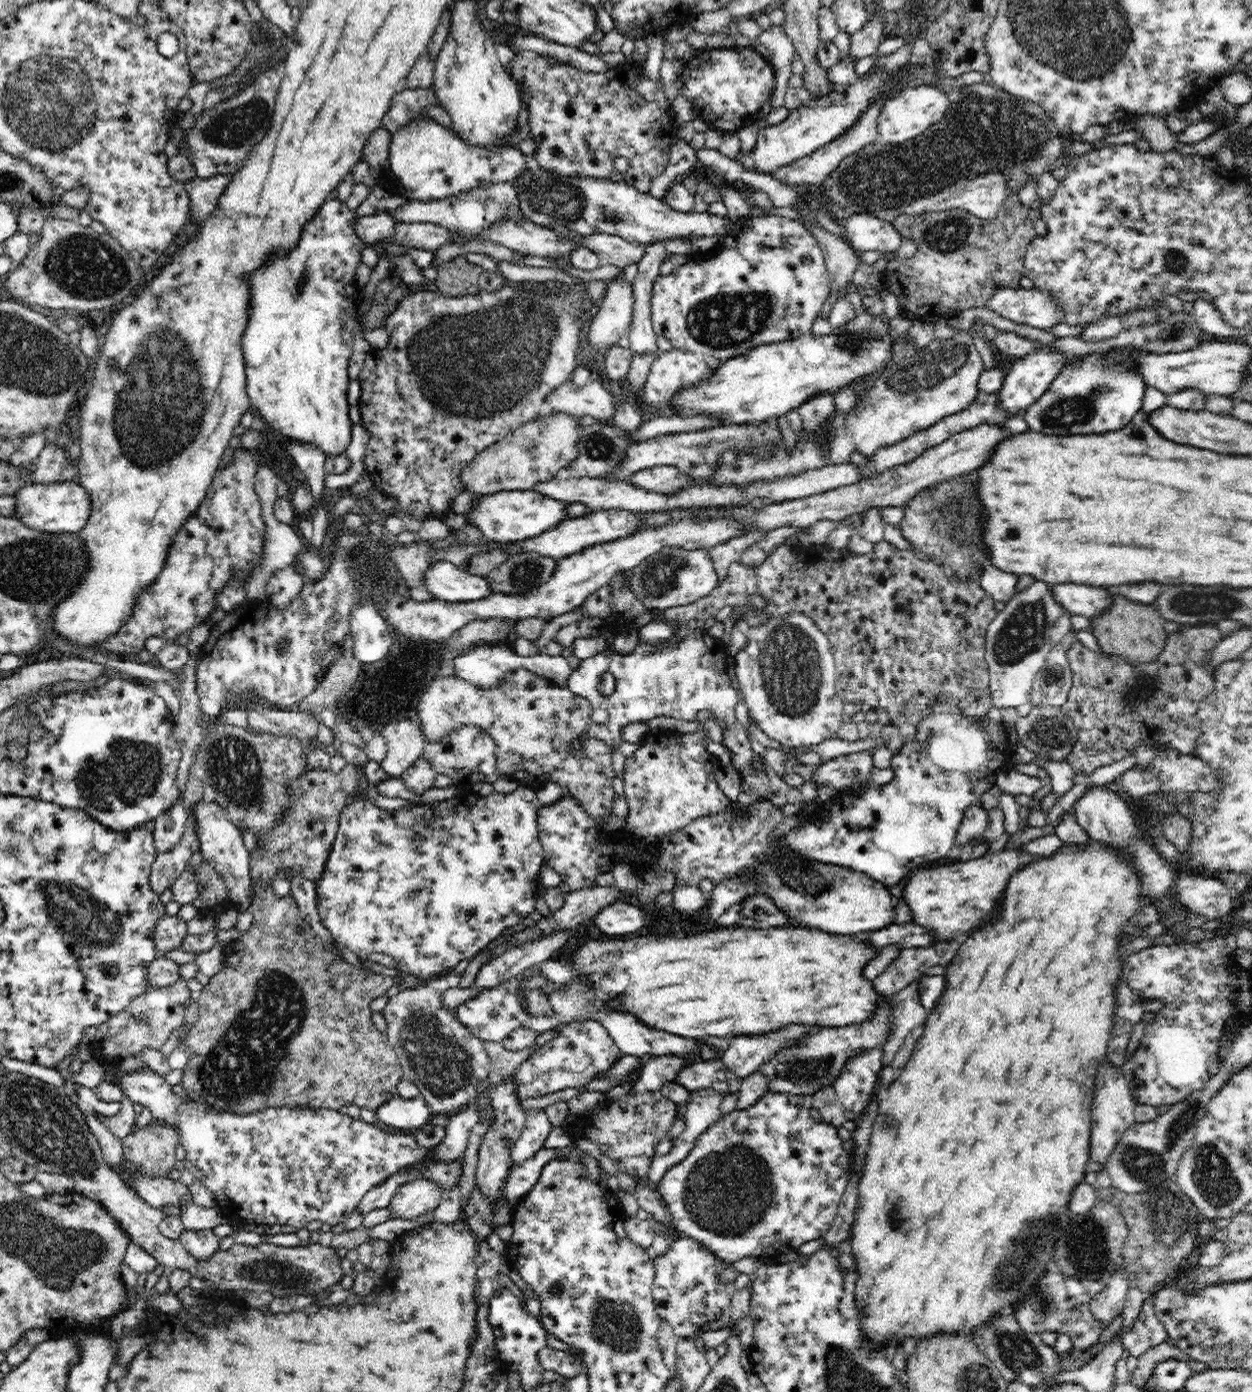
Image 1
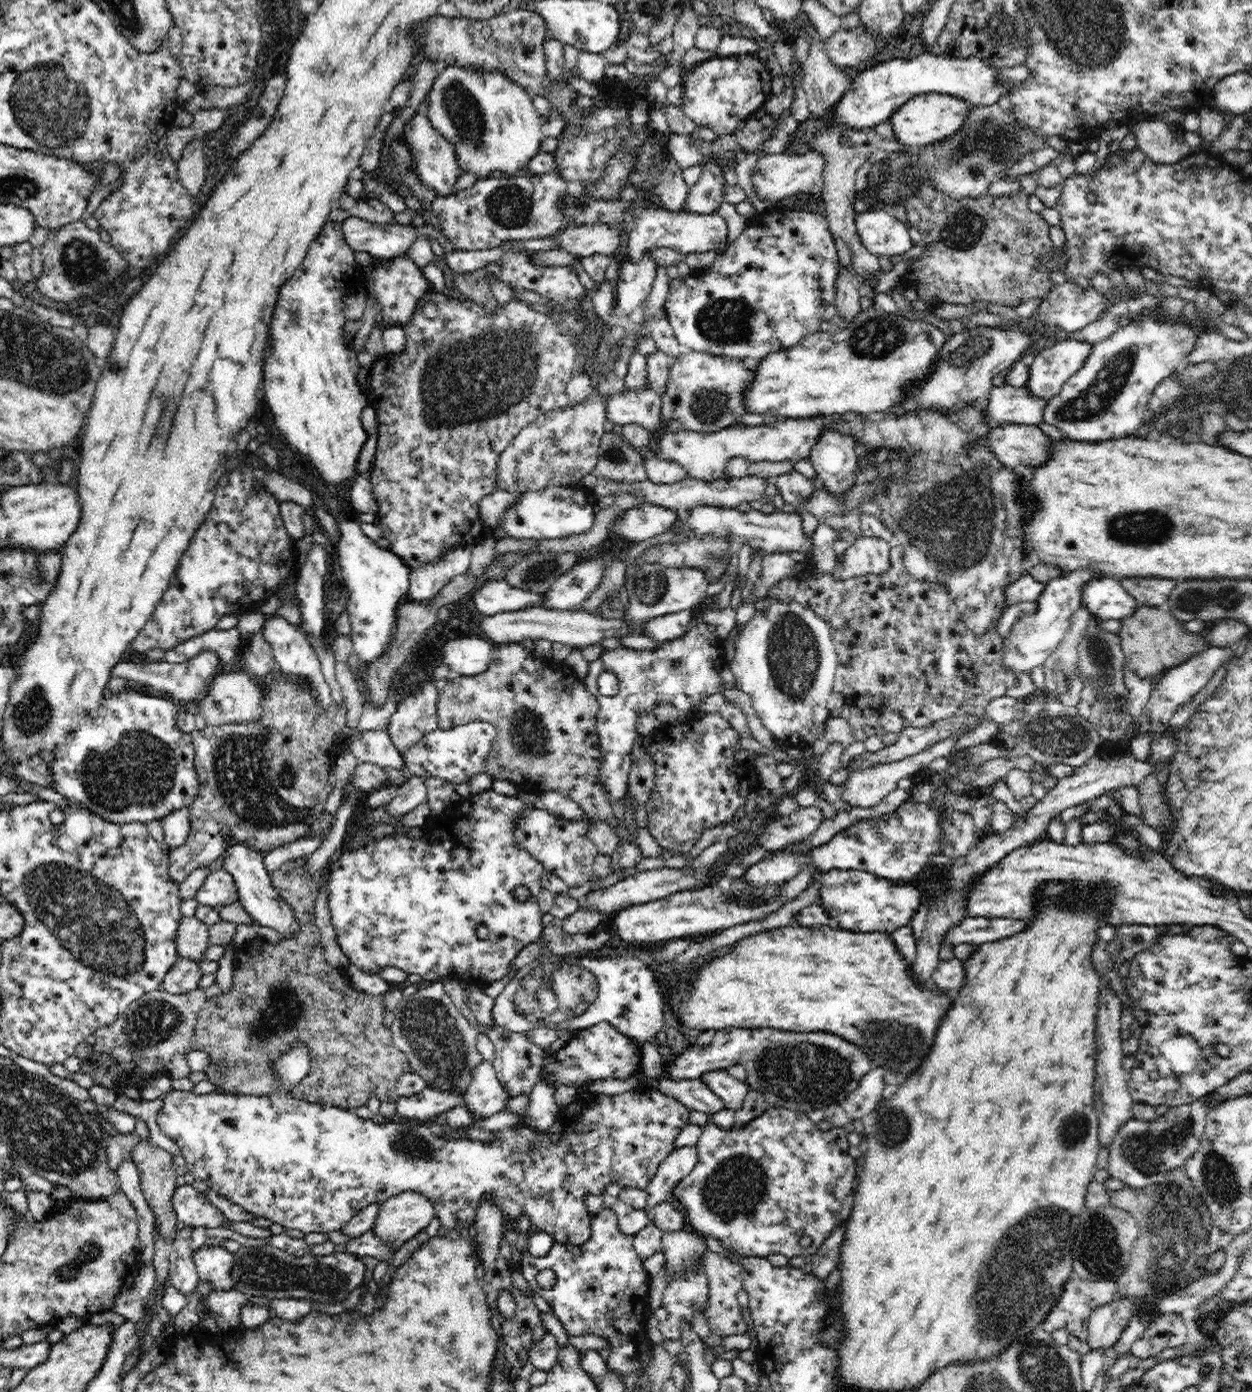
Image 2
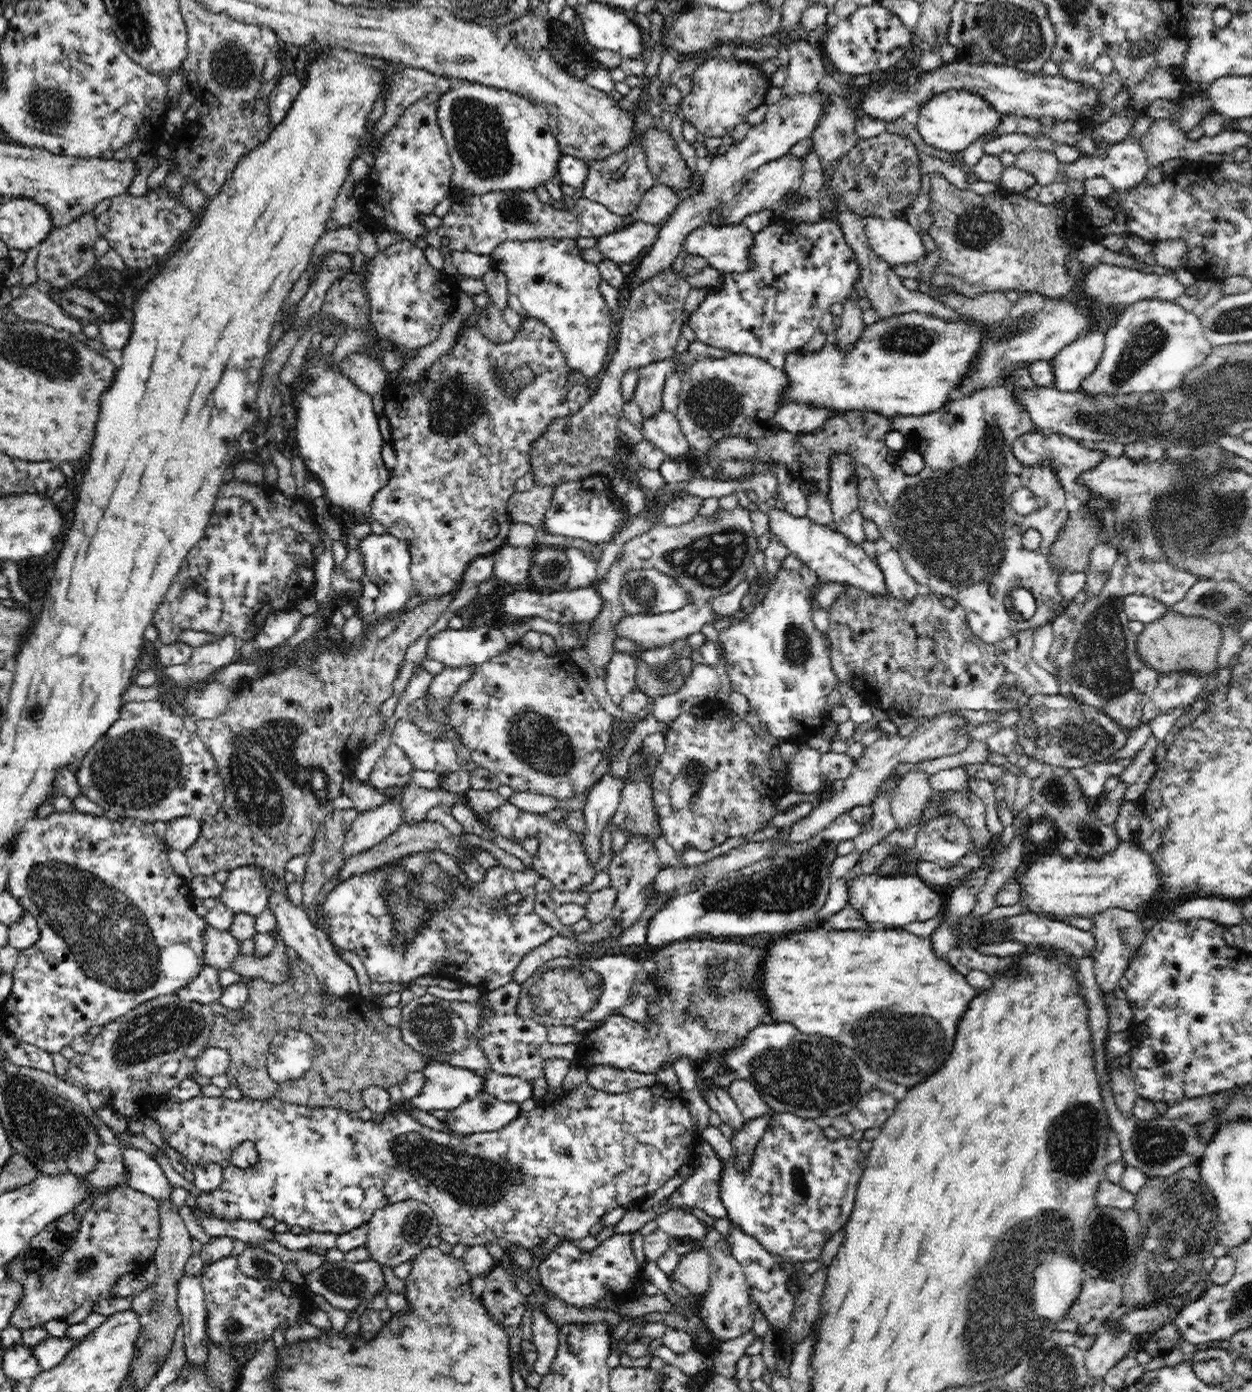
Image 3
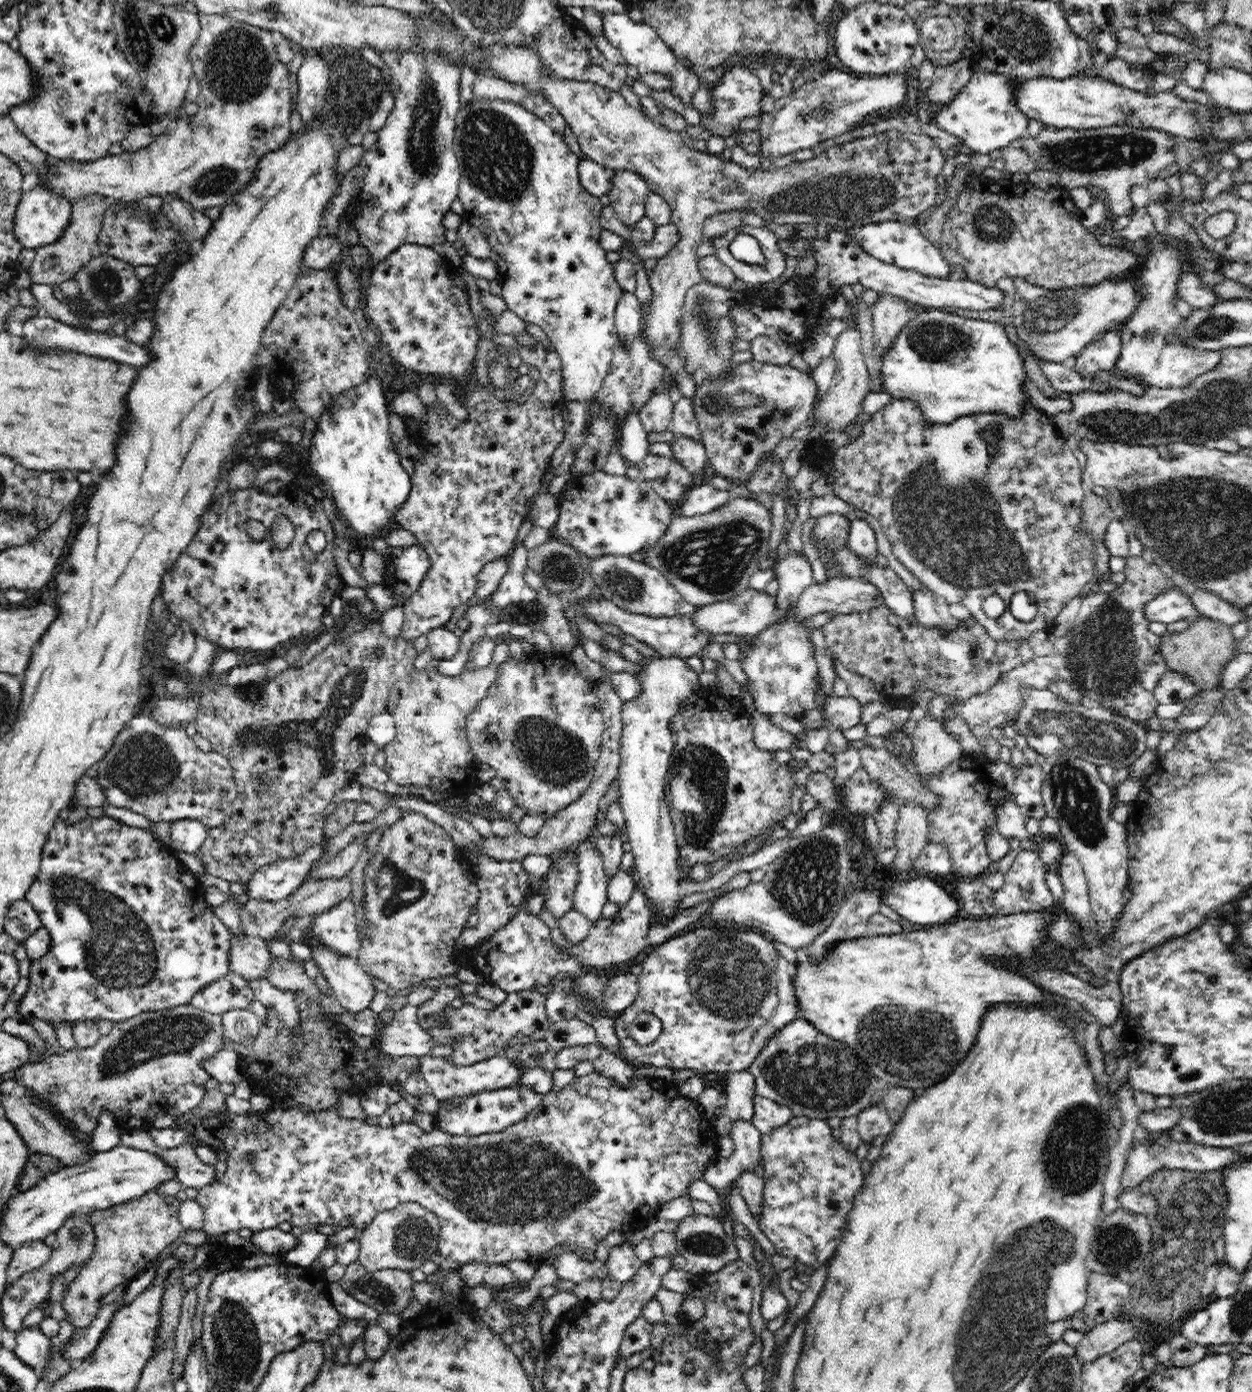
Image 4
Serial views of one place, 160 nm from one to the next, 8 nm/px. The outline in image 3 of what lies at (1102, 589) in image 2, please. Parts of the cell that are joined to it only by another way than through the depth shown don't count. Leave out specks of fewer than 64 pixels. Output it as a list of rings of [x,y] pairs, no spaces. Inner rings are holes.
[[[1126,595],[1123,605],[1130,621],[1138,621],[1144,625],[1163,619],[1168,610],[1172,610],[1164,601],[1146,595]]]

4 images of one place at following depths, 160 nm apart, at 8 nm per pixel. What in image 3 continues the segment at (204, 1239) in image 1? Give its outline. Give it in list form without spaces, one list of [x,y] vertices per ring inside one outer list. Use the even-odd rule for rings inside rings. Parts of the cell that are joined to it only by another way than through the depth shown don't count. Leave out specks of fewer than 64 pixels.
[[[234,1256],[220,1258],[214,1262],[204,1265],[200,1274],[200,1281],[204,1291],[204,1300],[207,1310],[206,1336],[208,1340],[217,1342],[220,1348],[228,1346],[230,1342],[264,1342],[266,1338],[272,1336],[274,1328],[286,1328],[298,1320],[300,1314],[308,1314],[314,1304],[308,1302],[306,1298],[286,1298],[280,1290],[278,1284],[266,1277],[248,1276],[240,1270],[239,1264]]]

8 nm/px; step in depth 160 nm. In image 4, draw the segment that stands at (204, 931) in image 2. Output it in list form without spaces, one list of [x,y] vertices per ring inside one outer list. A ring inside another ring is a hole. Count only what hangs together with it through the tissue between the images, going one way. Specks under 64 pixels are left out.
[[[236,935],[232,952],[230,952],[232,972],[243,976],[248,981],[265,978],[269,962],[276,956],[266,949],[264,941],[264,938],[257,936],[238,937]]]

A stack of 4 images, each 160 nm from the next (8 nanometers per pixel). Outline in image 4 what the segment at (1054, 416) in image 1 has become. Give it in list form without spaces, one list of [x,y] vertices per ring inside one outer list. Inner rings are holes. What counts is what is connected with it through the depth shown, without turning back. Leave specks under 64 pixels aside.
[[[1160,237],[1152,244],[1151,252],[1138,274],[1142,303],[1138,311],[1117,330],[1122,336],[1123,350],[1112,370],[1116,376],[1149,387],[1178,388],[1219,366],[1219,351],[1197,350],[1181,344],[1179,330],[1184,317],[1180,316],[1174,305],[1178,278],[1183,273],[1180,262],[1179,244],[1175,240]]]

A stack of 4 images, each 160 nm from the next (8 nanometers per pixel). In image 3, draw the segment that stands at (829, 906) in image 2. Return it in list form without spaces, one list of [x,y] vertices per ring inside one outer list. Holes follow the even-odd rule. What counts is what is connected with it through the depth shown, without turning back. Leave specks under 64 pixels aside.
[[[860,874],[848,883],[848,905],[861,914],[867,924],[882,924],[889,929],[902,929],[910,922],[924,922],[942,910],[942,898],[920,882],[920,877],[906,875],[887,877],[879,874]]]

